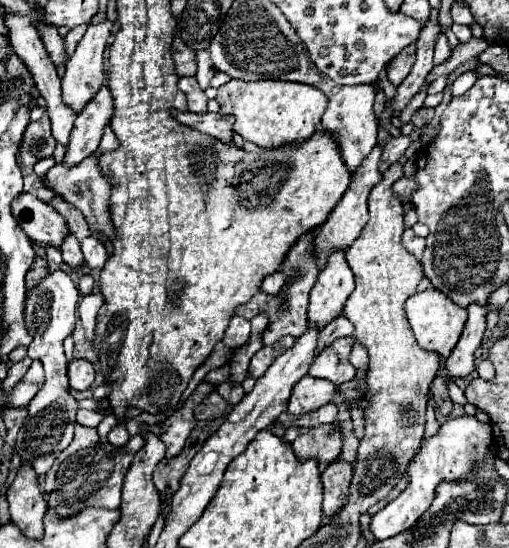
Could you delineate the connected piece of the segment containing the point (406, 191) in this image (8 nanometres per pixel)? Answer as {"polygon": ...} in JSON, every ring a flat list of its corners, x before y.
{"polygon":[[405,176,405,178,401,178,401,180,397,180,395,182,395,192,401,196,401,200,403,200,403,204,407,204,407,206,411,206,411,196,413,196,413,190,417,188,417,182,413,180,415,176]]}

